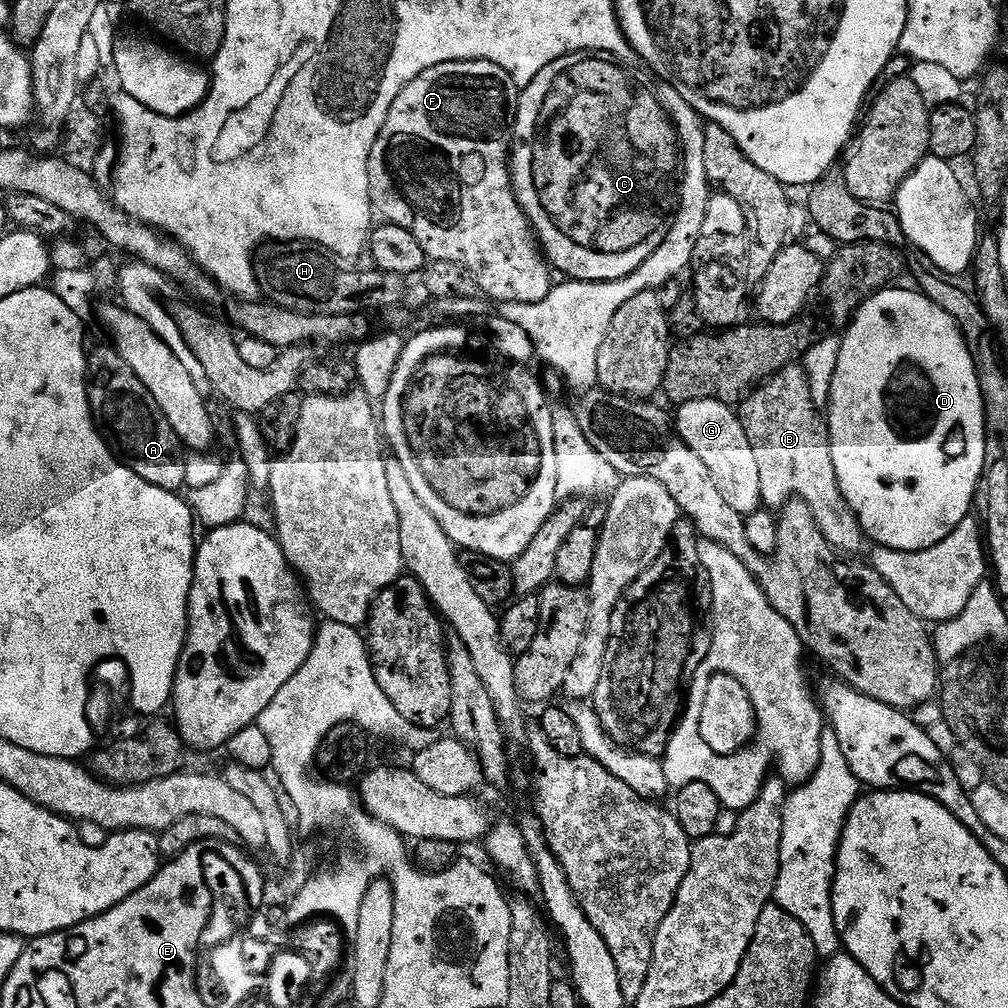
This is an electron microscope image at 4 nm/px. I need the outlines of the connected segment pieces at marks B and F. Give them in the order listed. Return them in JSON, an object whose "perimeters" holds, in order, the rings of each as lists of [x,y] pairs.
{"perimeters":[[[[794,363],[769,376],[759,386],[752,389],[750,395],[743,401],[738,412],[744,423],[746,438],[750,438],[750,446],[754,446],[754,458],[758,462],[758,490],[760,503],[765,509],[779,510],[789,500],[801,500],[814,514],[814,522],[818,522],[818,530],[835,548],[837,553],[860,552],[866,545],[866,537],[854,510],[846,502],[840,489],[838,474],[834,470],[834,454],[832,439],[828,436],[828,421],[817,408],[814,398],[810,398],[810,382],[806,378],[803,367]]],[[[459,60],[458,62],[446,62],[418,74],[414,82],[410,82],[394,98],[394,106],[390,106],[390,114],[382,126],[382,134],[378,134],[378,142],[374,142],[374,150],[370,154],[370,192],[372,194],[372,206],[377,213],[384,215],[383,219],[394,226],[402,226],[402,230],[410,230],[422,250],[428,255],[429,261],[454,262],[461,264],[463,268],[469,268],[478,278],[478,286],[481,293],[489,301],[498,300],[503,304],[517,304],[518,302],[542,302],[546,294],[550,294],[554,287],[553,269],[550,267],[545,253],[536,238],[536,232],[532,229],[532,223],[528,221],[528,215],[522,210],[522,206],[516,200],[516,192],[512,188],[512,173],[510,171],[510,149],[512,146],[512,130],[516,127],[516,111],[520,105],[521,89],[514,82],[502,66],[485,60]]]]}

